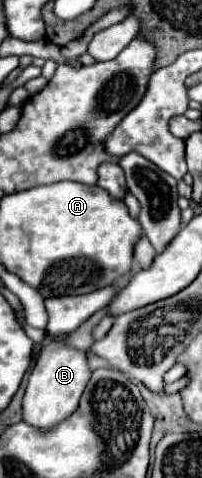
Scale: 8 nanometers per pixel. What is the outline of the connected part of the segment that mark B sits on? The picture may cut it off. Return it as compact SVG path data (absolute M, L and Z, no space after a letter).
M60 341L46 347L38 357L28 379L28 387L22 401L24 423L40 431L50 431L50 427L56 427L58 423L62 423L62 419L68 419L78 409L88 379L90 379L90 369L84 351L64 347Z

